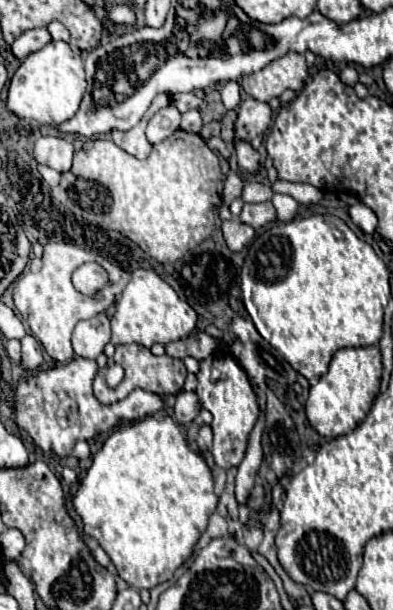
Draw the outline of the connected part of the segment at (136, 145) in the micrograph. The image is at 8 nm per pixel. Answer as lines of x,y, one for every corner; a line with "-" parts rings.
143,119
137,127
117,133
115,137
111,137
123,151
127,151
129,155
137,157
137,159
147,159
147,155
151,153
151,143
145,137
145,123
147,119

